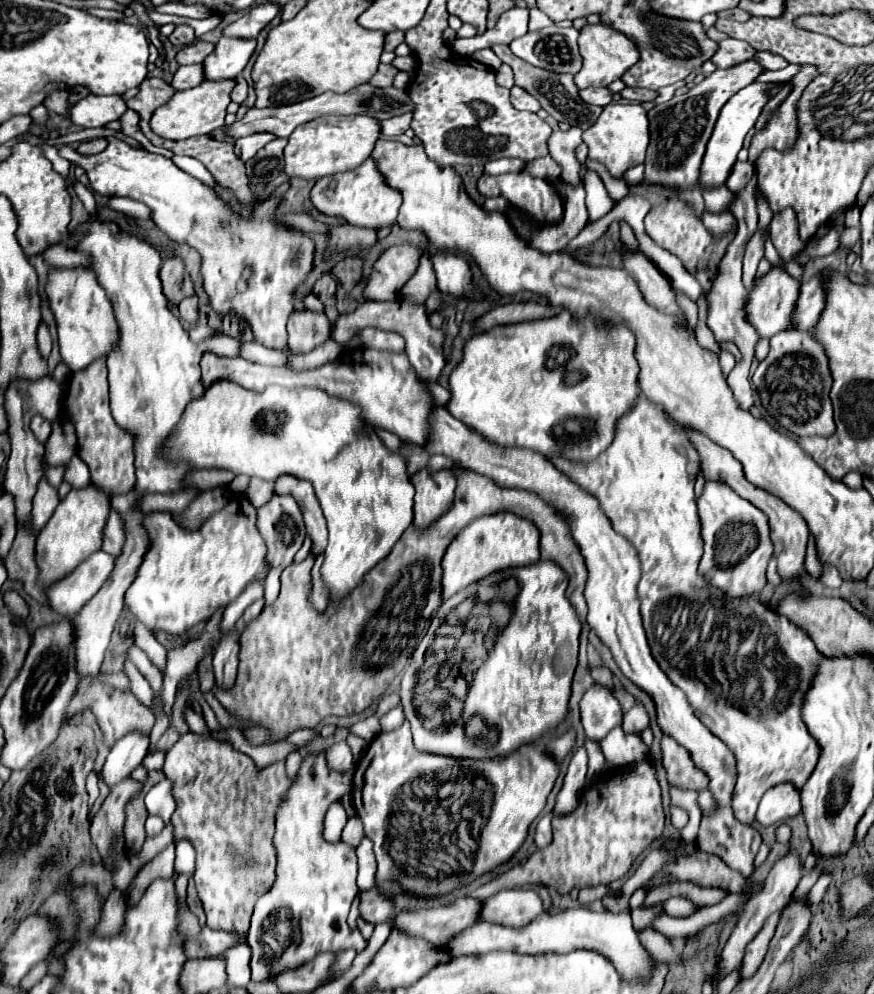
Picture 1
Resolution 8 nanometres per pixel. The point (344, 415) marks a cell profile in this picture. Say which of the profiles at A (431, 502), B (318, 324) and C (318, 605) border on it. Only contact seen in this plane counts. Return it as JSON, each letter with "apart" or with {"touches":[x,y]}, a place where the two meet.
{"A":{"touches":[413,498]},"B":"apart","C":{"touches":[323,580]}}

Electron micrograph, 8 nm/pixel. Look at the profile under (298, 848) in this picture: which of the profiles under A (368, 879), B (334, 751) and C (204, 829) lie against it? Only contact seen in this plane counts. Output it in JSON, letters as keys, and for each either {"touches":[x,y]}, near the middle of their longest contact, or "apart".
{"A":{"touches":[357,869]},"B":{"touches":[333,769]},"C":{"touches":[275,855]}}

